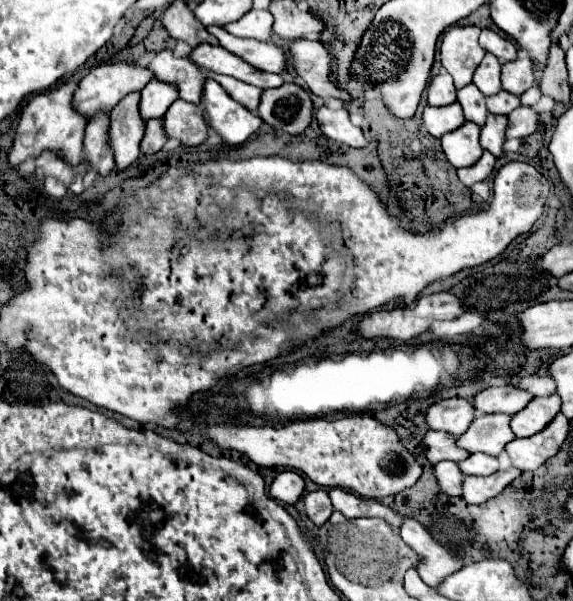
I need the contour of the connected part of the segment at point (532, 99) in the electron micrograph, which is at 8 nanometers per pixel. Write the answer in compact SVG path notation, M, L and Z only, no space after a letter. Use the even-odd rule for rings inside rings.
M533 85L531 89L527 89L523 95L521 95L521 105L527 105L527 107L535 107L537 101L539 101L541 93L537 89L537 85Z

